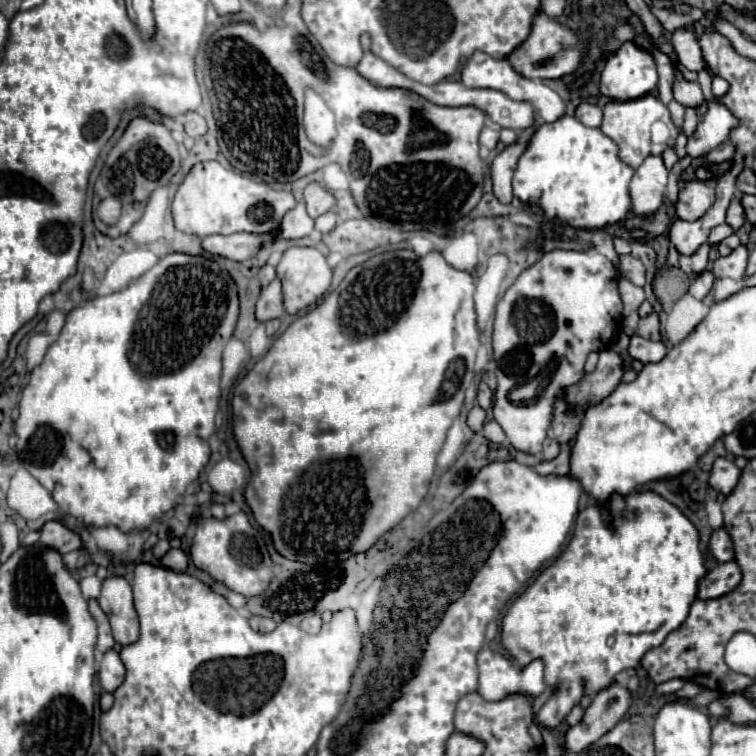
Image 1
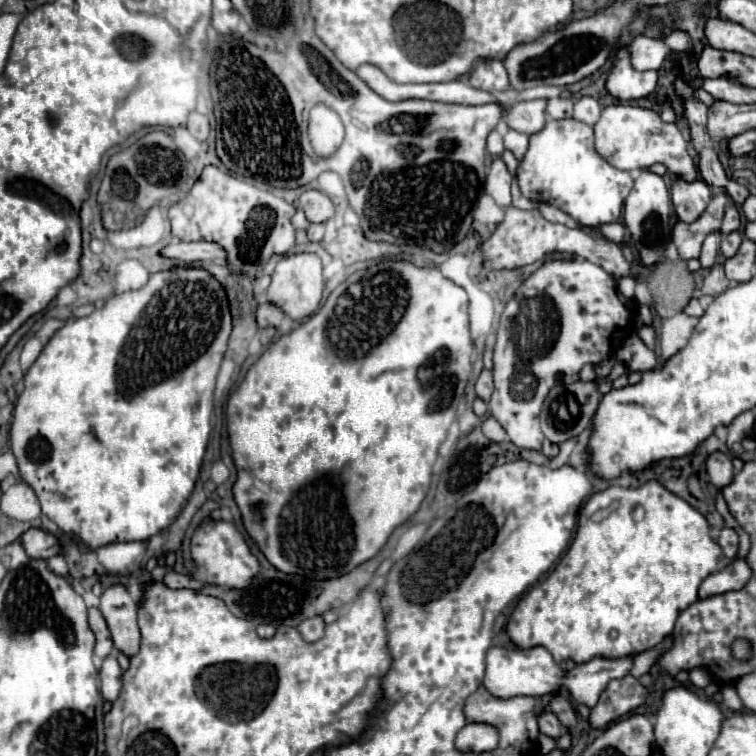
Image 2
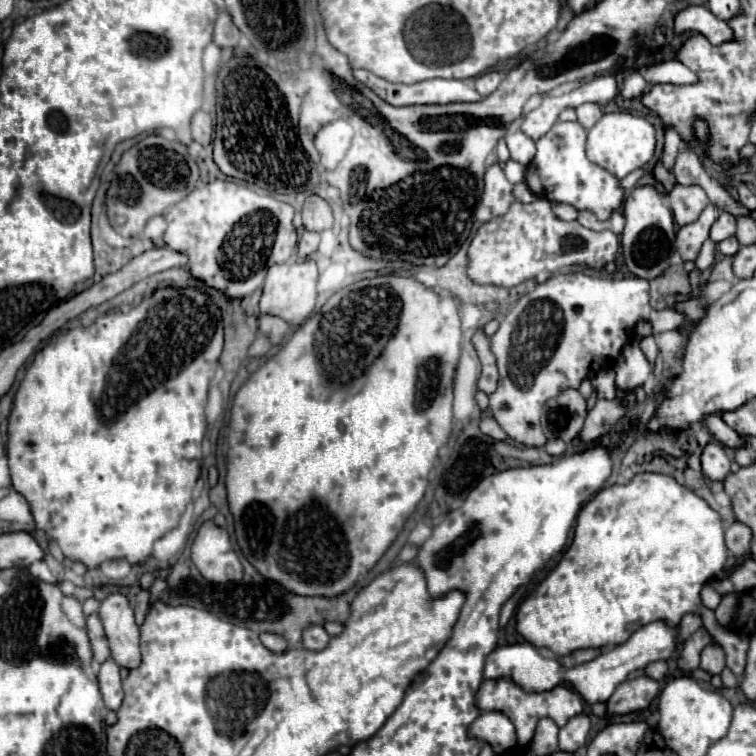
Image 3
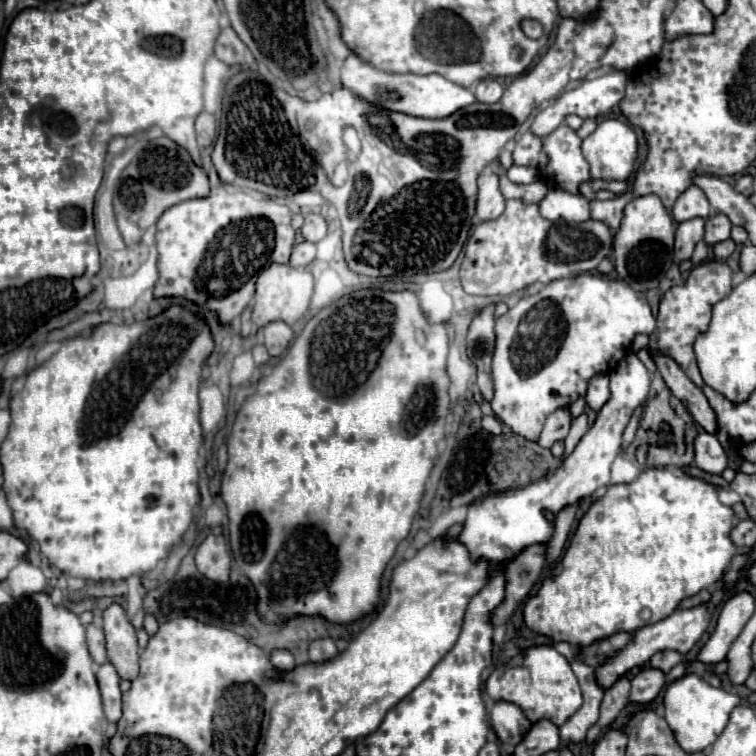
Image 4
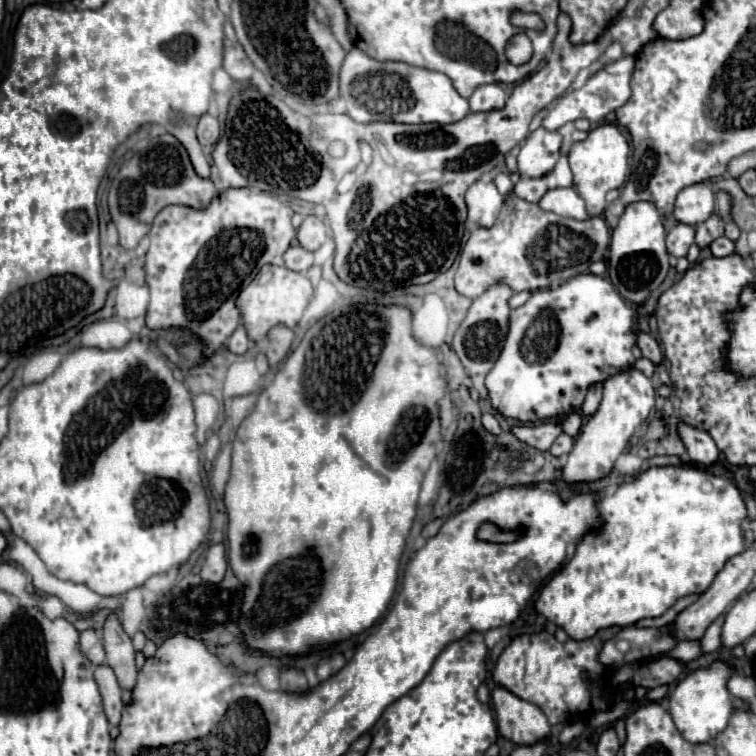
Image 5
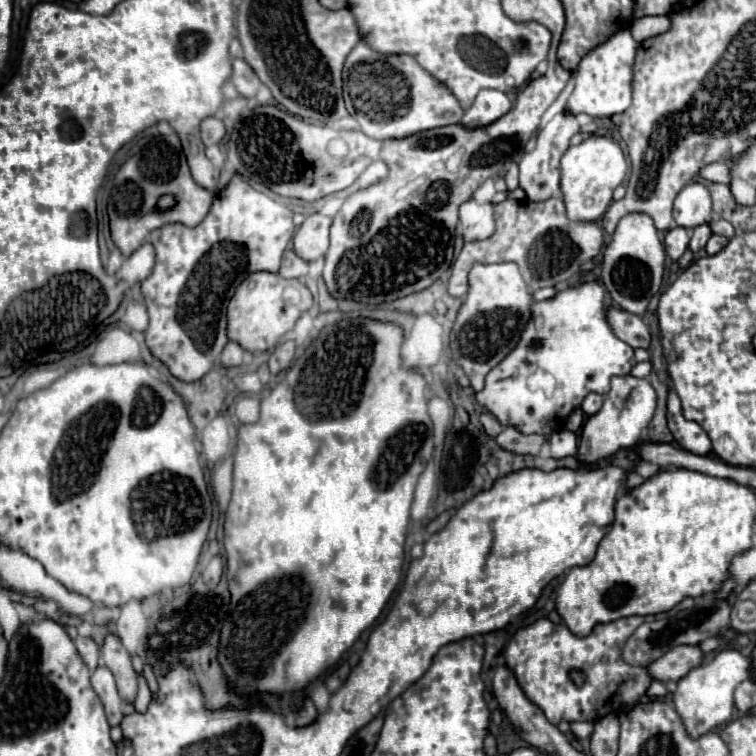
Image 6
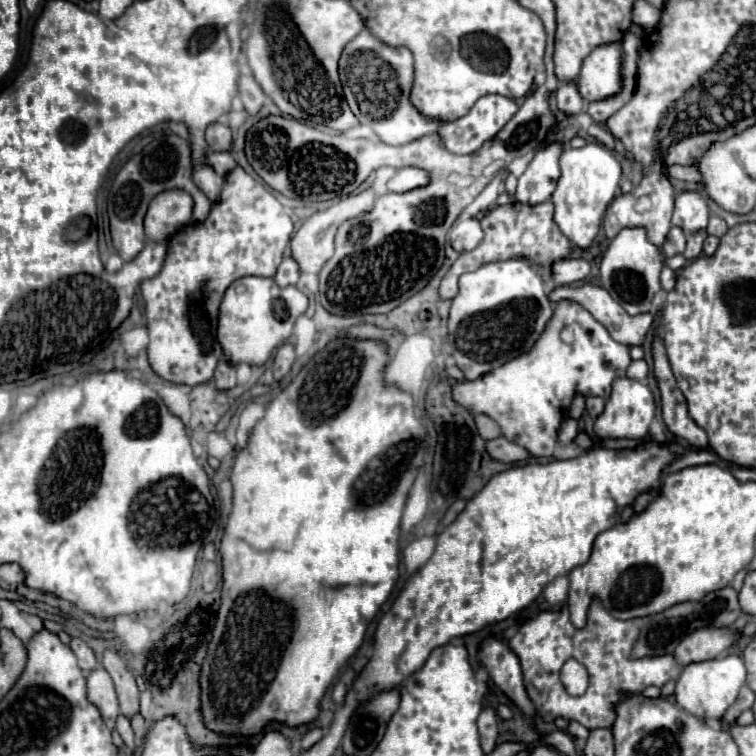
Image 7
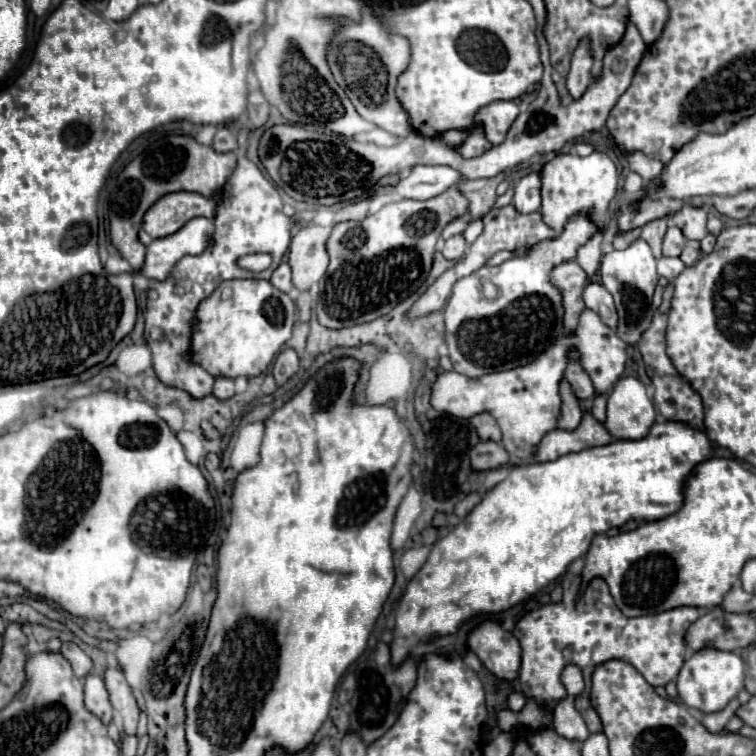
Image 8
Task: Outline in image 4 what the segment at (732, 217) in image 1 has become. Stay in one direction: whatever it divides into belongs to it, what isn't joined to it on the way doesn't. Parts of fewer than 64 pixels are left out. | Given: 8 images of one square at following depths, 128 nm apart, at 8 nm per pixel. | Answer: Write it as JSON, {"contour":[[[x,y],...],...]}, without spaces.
{"contour":[[[714,214],[712,218],[706,220],[706,236],[704,236],[704,242],[708,246],[714,246],[718,242],[724,242],[724,240],[730,238],[730,230],[732,230],[732,224],[730,224],[728,216]]]}

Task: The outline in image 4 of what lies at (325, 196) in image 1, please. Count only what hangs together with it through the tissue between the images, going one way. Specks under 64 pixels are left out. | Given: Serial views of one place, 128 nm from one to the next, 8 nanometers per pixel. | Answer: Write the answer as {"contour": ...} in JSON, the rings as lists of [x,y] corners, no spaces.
{"contour":[[[306,214],[304,216],[304,226],[302,226],[302,236],[310,242],[318,242],[324,238],[328,232],[328,224],[320,214]]]}

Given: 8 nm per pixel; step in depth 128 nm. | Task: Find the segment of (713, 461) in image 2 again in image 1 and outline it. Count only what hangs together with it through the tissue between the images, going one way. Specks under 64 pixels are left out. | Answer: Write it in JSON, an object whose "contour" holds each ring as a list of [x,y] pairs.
{"contour":[[[718,458],[716,462],[714,462],[714,466],[712,466],[712,474],[710,474],[710,486],[714,488],[714,490],[718,490],[718,492],[722,492],[722,494],[730,494],[734,488],[736,488],[736,484],[738,484],[738,480],[740,480],[740,470],[736,468],[736,464],[734,462],[730,462],[730,460],[726,460],[726,458]]]}

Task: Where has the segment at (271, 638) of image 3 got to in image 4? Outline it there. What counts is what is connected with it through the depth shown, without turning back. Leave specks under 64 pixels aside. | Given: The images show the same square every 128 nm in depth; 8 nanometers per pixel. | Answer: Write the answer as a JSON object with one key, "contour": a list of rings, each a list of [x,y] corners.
{"contour":[[[278,650],[278,652],[270,652],[270,660],[278,670],[290,670],[294,668],[294,656],[286,650]]]}

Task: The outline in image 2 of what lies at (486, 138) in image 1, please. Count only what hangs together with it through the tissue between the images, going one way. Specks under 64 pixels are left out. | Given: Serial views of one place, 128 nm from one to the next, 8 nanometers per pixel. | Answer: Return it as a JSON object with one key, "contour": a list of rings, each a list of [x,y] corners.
{"contour":[[[496,130],[490,132],[490,136],[488,136],[488,140],[486,140],[486,150],[488,150],[492,156],[500,156],[500,154],[502,154],[504,144],[502,144],[502,136],[500,136]]]}

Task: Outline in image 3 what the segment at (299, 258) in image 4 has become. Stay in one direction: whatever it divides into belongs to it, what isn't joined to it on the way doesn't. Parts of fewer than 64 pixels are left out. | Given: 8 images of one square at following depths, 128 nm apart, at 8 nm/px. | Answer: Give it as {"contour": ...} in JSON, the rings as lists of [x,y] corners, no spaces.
{"contour":[[[306,230],[304,234],[302,234],[302,238],[300,238],[300,244],[298,244],[298,248],[300,248],[300,258],[306,258],[306,256],[310,256],[312,252],[316,252],[316,248],[318,248],[318,242],[320,242],[320,232],[310,232],[310,230]]]}

